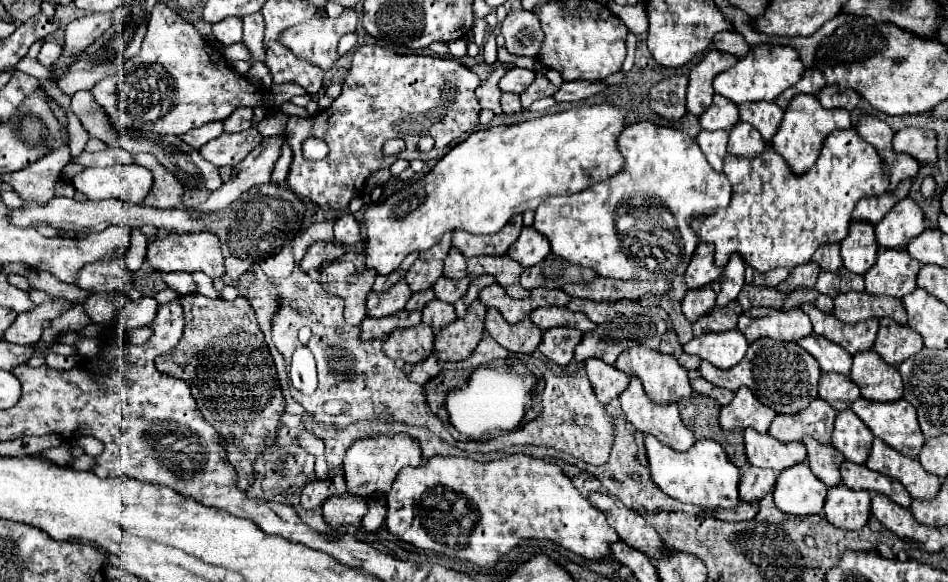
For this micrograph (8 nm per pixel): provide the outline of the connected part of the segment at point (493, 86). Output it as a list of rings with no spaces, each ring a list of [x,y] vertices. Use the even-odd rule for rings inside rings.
[[[504,67],[501,70],[494,71],[494,73],[492,73],[488,79],[484,79],[482,85],[478,85],[478,89],[476,89],[476,99],[480,101],[480,107],[482,107],[482,109],[490,109],[490,111],[494,111],[496,115],[502,113],[502,109],[500,109],[500,95],[502,95],[502,91],[498,89],[498,82],[504,73]]]

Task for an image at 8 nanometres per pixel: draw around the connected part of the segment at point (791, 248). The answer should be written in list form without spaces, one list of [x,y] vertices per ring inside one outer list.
[[[854,127],[834,131],[826,137],[818,161],[804,175],[792,173],[784,157],[766,143],[762,157],[730,157],[726,155],[724,173],[734,193],[726,209],[696,217],[692,229],[706,243],[714,243],[716,265],[724,267],[732,253],[742,253],[746,265],[756,271],[774,267],[794,269],[808,263],[814,251],[824,243],[840,243],[850,227],[850,213],[862,197],[886,191],[882,177],[882,157],[872,145],[866,145]]]

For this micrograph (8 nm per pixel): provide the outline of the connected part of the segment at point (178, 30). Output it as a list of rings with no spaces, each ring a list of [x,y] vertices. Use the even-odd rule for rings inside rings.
[[[164,3],[154,5],[138,57],[126,61],[126,65],[122,65],[116,75],[110,75],[96,83],[92,87],[92,93],[96,103],[100,103],[108,111],[118,129],[148,129],[160,135],[184,135],[186,131],[200,127],[208,121],[226,119],[236,107],[268,107],[262,99],[260,87],[248,83],[246,77],[236,75],[230,69],[228,61],[220,55],[220,51],[208,45],[194,29],[194,25],[184,21],[176,11],[168,9]]]

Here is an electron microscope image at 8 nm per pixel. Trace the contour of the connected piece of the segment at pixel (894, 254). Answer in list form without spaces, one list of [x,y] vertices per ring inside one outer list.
[[[878,249],[876,263],[864,275],[866,291],[872,295],[892,295],[902,299],[916,289],[920,263],[906,249]]]

